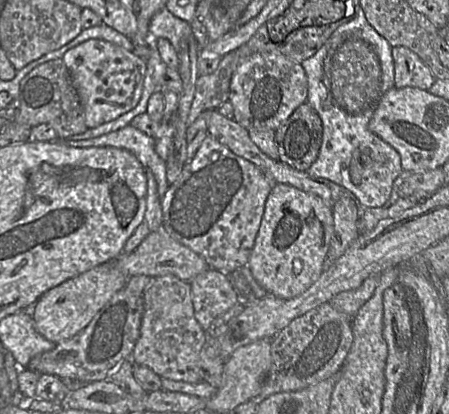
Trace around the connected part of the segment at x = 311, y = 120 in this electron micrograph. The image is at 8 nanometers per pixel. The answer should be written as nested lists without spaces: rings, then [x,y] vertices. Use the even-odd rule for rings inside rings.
[[[303,103],[275,130],[279,161],[307,171],[317,159],[323,140],[323,124],[319,114]]]

